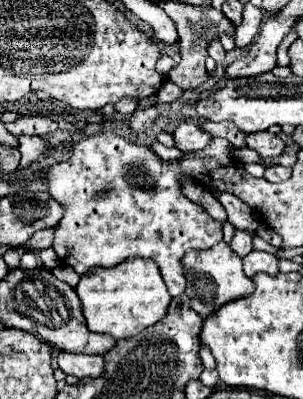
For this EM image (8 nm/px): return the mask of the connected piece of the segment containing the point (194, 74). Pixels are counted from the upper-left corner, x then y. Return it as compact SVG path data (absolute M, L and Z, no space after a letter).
M185 23L179 29L179 43L181 43L181 63L173 67L173 73L169 71L167 77L175 85L183 89L195 89L197 85L207 81L207 69L205 69L205 59L207 53L191 53L191 23Z

